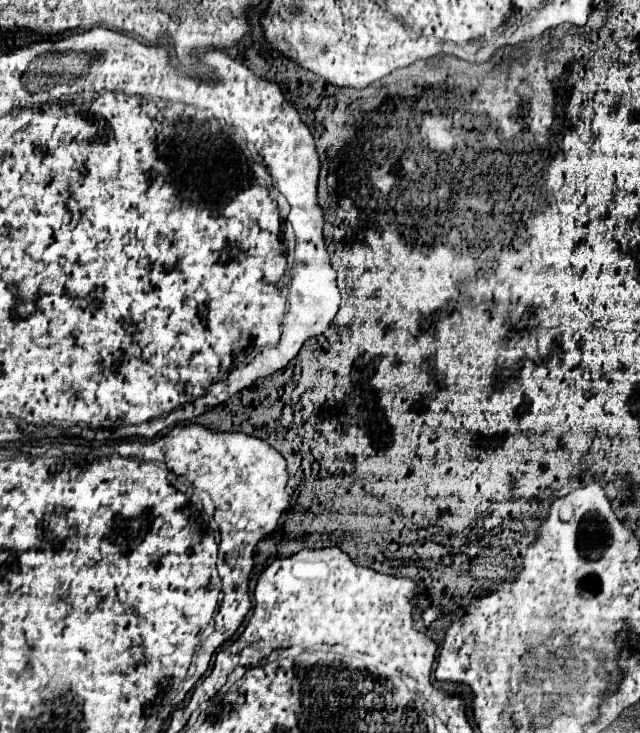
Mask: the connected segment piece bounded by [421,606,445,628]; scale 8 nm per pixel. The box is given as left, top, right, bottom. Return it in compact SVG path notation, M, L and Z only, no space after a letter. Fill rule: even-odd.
M430 606L423 612L421 618L422 621L424 621L424 626L428 628L432 625L434 620L440 618L444 614L445 612L442 611L441 606Z

